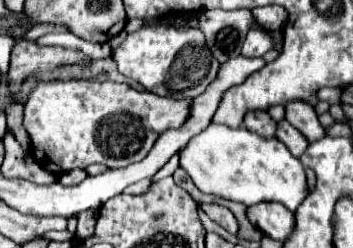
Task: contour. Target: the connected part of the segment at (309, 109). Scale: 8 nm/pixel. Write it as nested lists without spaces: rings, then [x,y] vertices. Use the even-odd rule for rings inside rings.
[[[290,101],[286,107],[286,119],[308,139],[308,141],[316,141],[322,139],[326,133],[322,129],[322,125],[318,123],[318,115],[314,111],[312,105],[306,105],[306,101]]]

